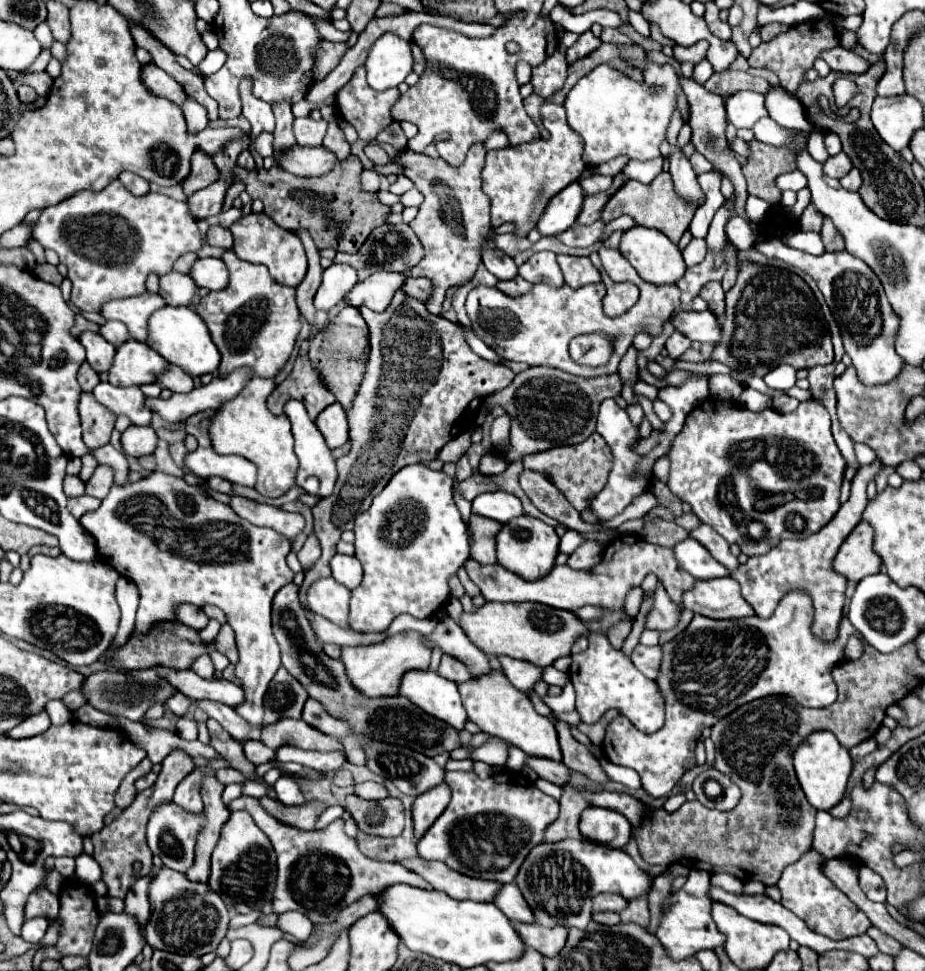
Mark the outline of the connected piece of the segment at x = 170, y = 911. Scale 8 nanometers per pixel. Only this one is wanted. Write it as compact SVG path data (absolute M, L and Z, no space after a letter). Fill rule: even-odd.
M161 867L149 885L151 917L145 929L145 939L153 949L169 953L205 955L217 949L229 927L229 911L223 899L203 883L189 881L183 873Z

